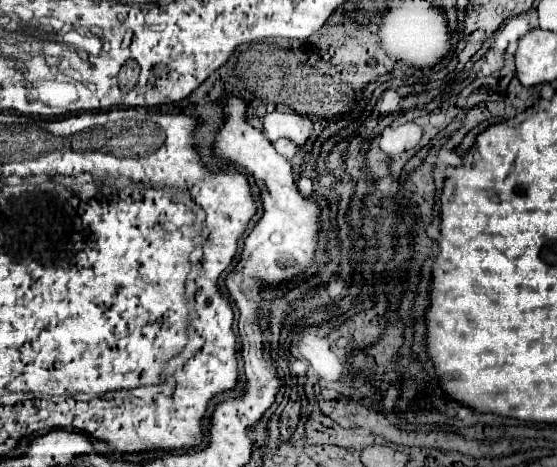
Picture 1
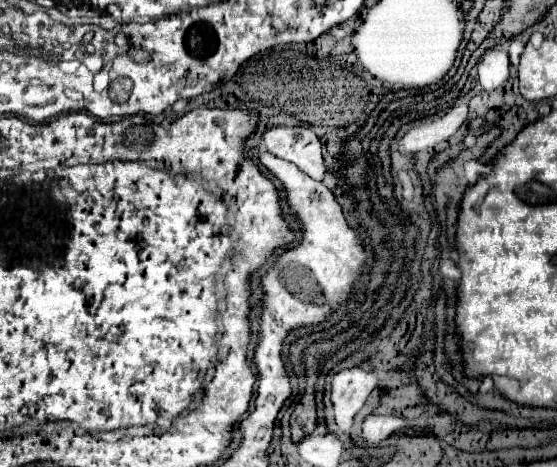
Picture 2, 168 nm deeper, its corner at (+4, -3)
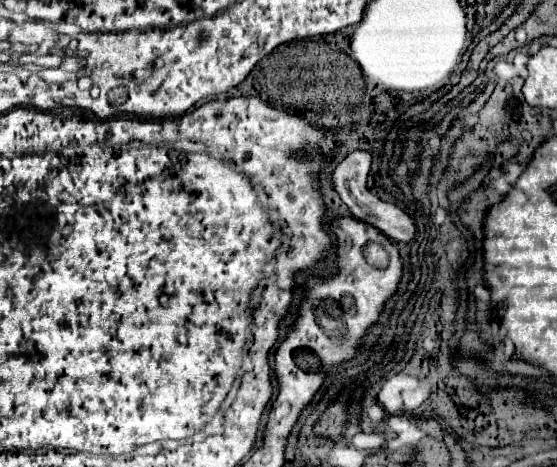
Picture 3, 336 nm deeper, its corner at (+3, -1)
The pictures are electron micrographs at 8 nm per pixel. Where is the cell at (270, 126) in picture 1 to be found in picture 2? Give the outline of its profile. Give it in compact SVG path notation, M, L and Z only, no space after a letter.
M269 126L263 134L263 146L277 158L293 162L315 180L325 178L321 142L307 126Z

